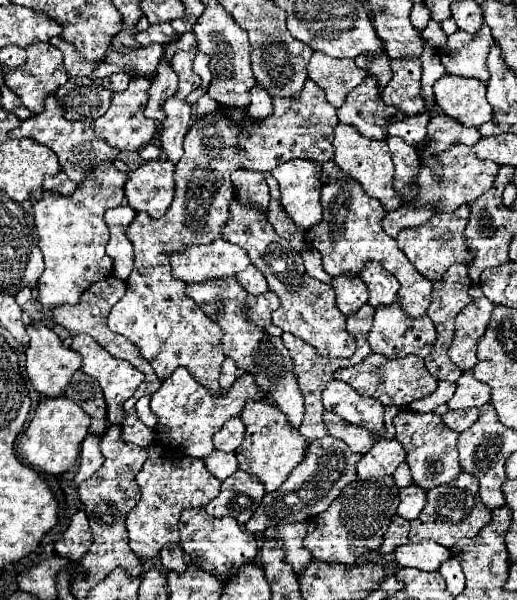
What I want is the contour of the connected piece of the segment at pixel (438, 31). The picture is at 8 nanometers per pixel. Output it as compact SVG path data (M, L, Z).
M430 19L428 27L422 31L422 39L426 41L428 47L432 47L432 49L440 49L440 47L446 43L446 33L442 31L442 27L440 27L438 21Z

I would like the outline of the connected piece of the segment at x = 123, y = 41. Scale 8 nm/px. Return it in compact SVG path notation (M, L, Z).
M132 29L132 31L122 31L122 33L118 33L114 39L112 39L112 45L114 47L136 47L136 43L134 43L134 39L132 39L132 35L134 35L136 31Z

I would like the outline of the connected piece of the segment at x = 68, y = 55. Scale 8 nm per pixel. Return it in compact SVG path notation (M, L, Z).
M54 37L54 39L50 39L50 43L56 45L64 53L64 67L66 67L66 73L70 77L74 77L74 75L90 77L90 73L96 67L96 63L86 63L86 59L76 51L76 47L66 43L62 37Z

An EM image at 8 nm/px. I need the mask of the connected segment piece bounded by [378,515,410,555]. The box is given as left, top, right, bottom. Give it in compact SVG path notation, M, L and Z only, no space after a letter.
M394 515L392 523L390 523L390 527L388 527L388 531L386 531L386 535L382 537L384 541L382 541L382 545L378 547L378 553L380 553L380 555L392 553L396 547L404 545L404 543L408 541L408 531L410 531L410 521Z

